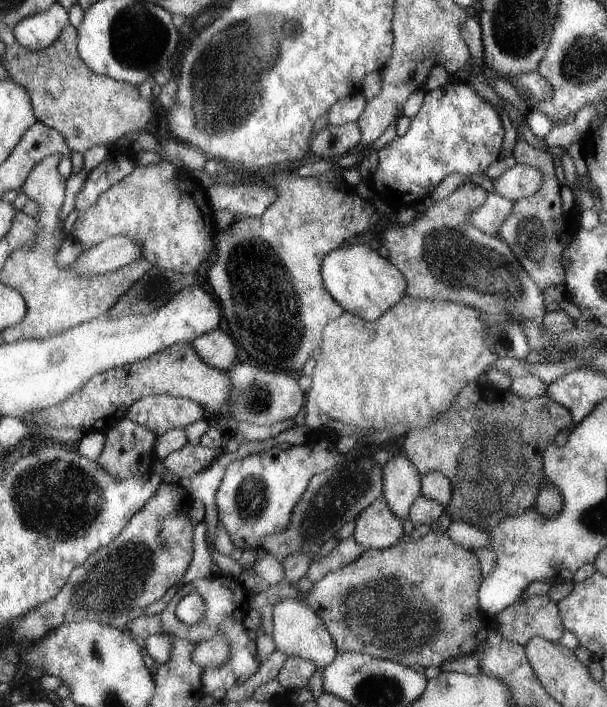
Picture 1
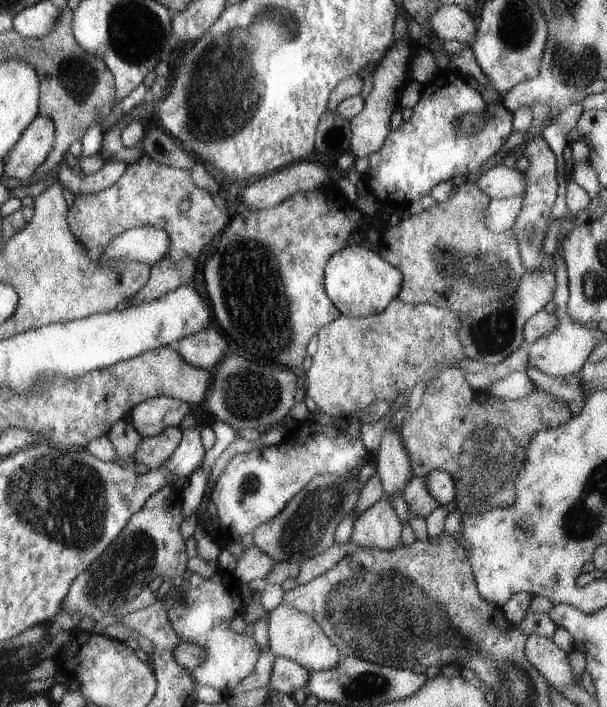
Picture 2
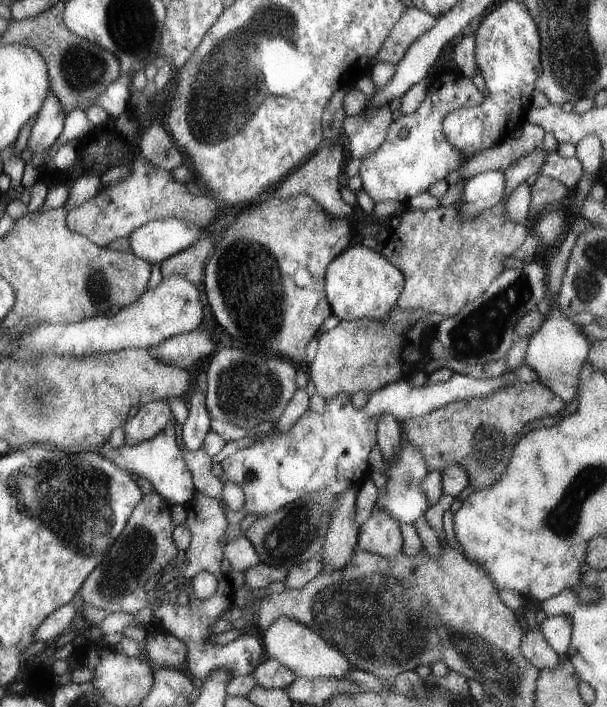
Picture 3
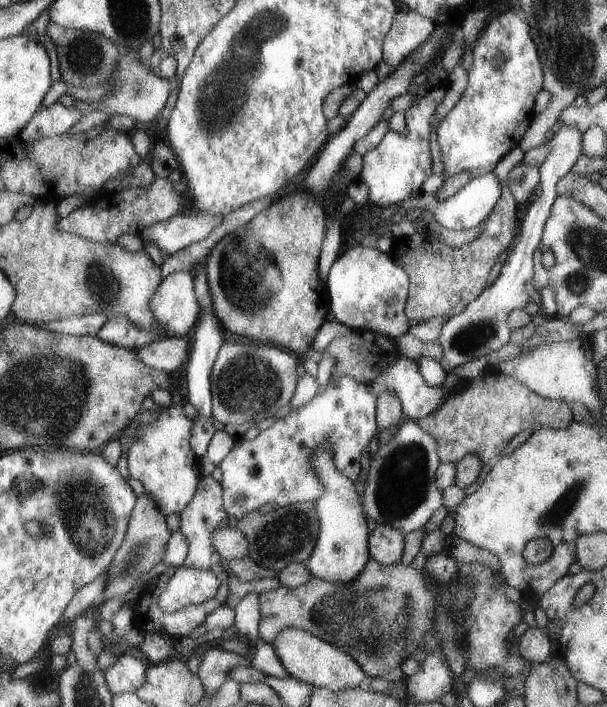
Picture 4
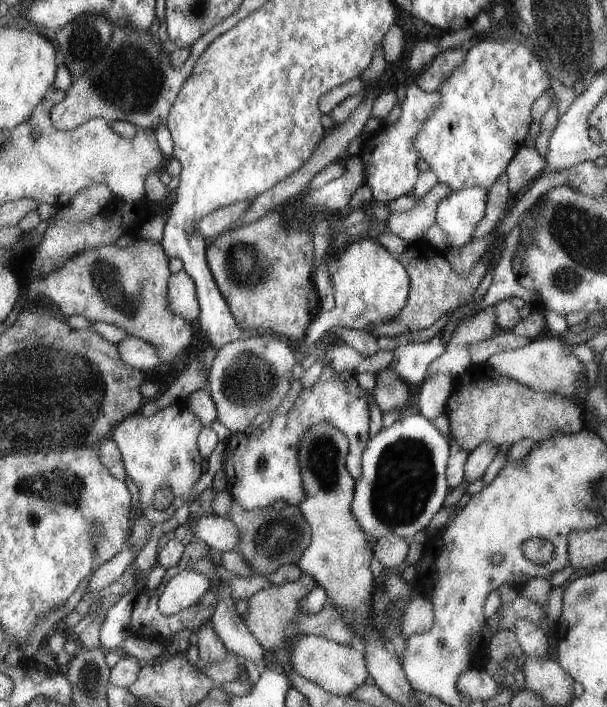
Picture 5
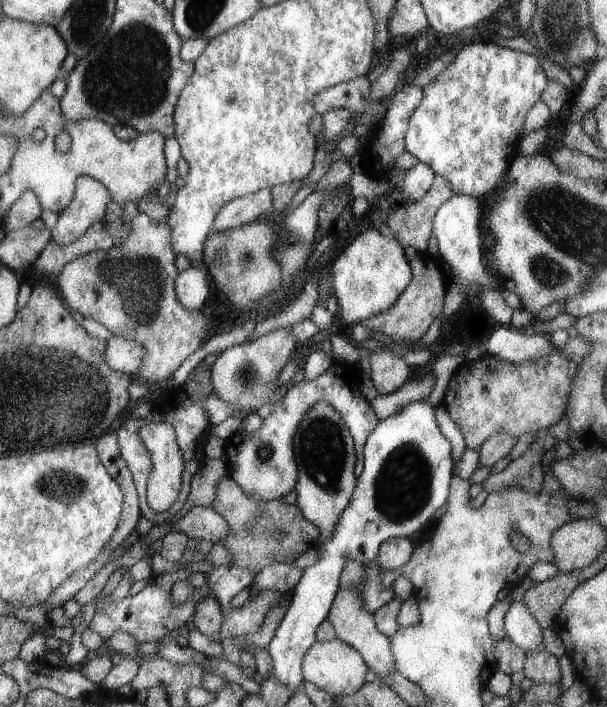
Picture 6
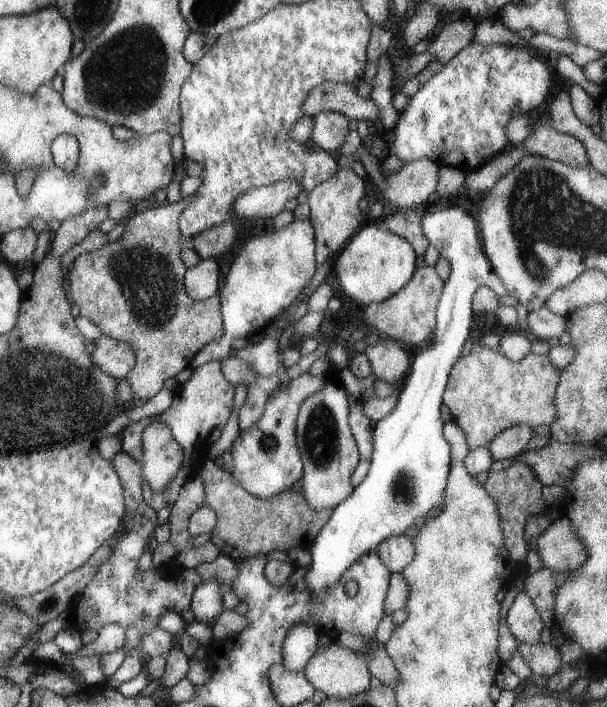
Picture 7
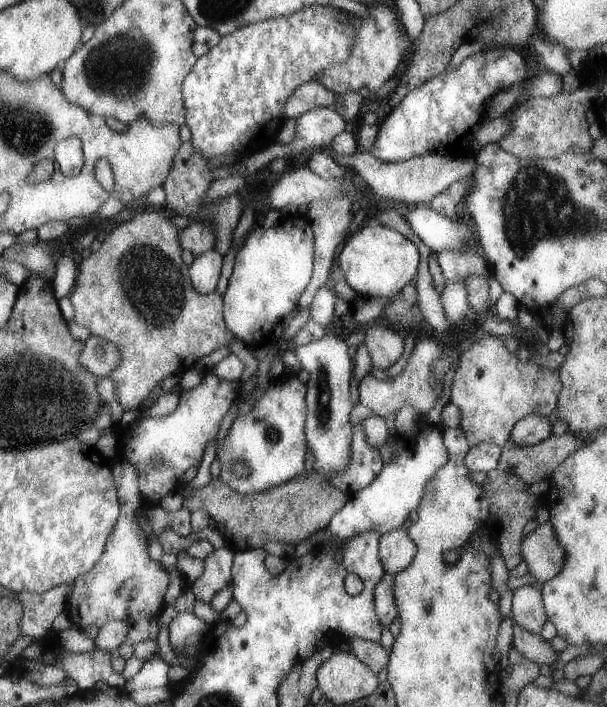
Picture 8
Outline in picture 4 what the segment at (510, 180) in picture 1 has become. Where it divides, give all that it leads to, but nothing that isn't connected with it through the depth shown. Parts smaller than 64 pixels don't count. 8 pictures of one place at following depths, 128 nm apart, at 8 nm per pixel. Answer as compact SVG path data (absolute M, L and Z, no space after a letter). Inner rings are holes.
M488 172L484 176L470 179L454 196L447 199L437 199L435 196L419 192L415 195L402 200L400 205L402 216L405 216L410 210L430 210L434 214L434 220L440 224L440 227L454 230L468 230L480 225L492 212L498 199L501 197L502 180L494 176L493 172Z

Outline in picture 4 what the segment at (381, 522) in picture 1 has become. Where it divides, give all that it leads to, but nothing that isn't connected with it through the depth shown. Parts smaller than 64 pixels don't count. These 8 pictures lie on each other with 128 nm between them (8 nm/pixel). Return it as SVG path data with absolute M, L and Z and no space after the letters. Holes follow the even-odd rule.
M372 524L368 536L368 556L383 565L401 562L405 535L390 524Z

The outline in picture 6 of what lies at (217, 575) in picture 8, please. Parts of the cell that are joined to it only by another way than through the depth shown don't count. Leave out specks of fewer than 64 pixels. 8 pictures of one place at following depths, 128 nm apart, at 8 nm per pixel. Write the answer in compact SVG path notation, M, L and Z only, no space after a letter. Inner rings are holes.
M211 594L208 598L202 598L196 604L196 612L192 618L192 627L204 634L212 642L220 641L220 630L222 630L223 614L220 604Z

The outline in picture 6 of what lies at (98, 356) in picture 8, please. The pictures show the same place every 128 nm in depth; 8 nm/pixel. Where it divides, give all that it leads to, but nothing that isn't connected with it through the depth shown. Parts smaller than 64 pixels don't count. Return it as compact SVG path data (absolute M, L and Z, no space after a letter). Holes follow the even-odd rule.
M114 335L106 341L104 362L120 374L134 376L144 360L144 354L146 350L140 342Z

